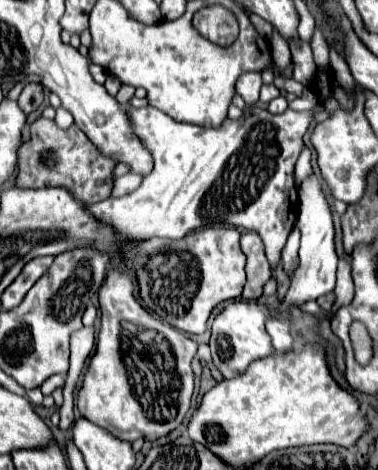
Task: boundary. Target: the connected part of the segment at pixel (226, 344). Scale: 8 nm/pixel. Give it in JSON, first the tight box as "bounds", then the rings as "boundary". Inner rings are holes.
{"bounds":[210,303,274,379],"boundary":[[[230,303],[212,325],[212,337],[210,337],[210,349],[212,349],[212,363],[220,371],[224,379],[232,379],[236,375],[242,375],[248,365],[256,359],[268,357],[274,353],[270,335],[266,333],[266,307],[262,303]]]}

